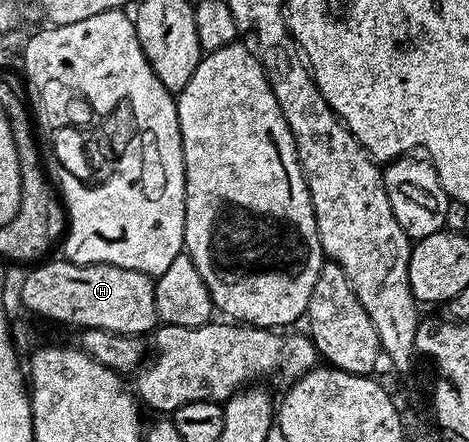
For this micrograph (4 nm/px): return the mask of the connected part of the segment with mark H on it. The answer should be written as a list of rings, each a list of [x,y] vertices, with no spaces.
[[[63,257],[51,259],[33,266],[33,271],[25,277],[24,284],[20,287],[20,299],[26,310],[53,319],[56,323],[69,323],[75,329],[93,327],[112,331],[116,335],[144,337],[148,330],[149,334],[157,326],[156,285],[153,276],[143,275],[141,271],[134,269],[122,269],[115,262],[97,261],[90,265],[78,265]]]

